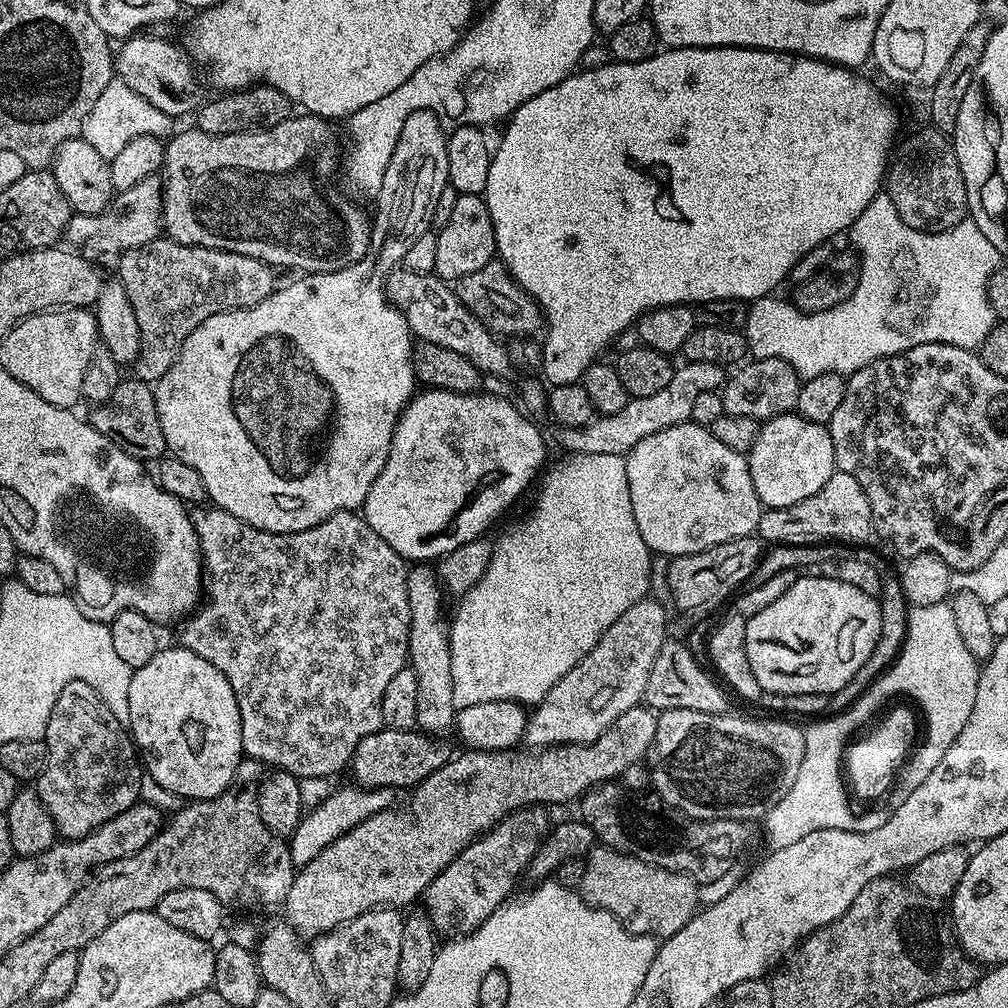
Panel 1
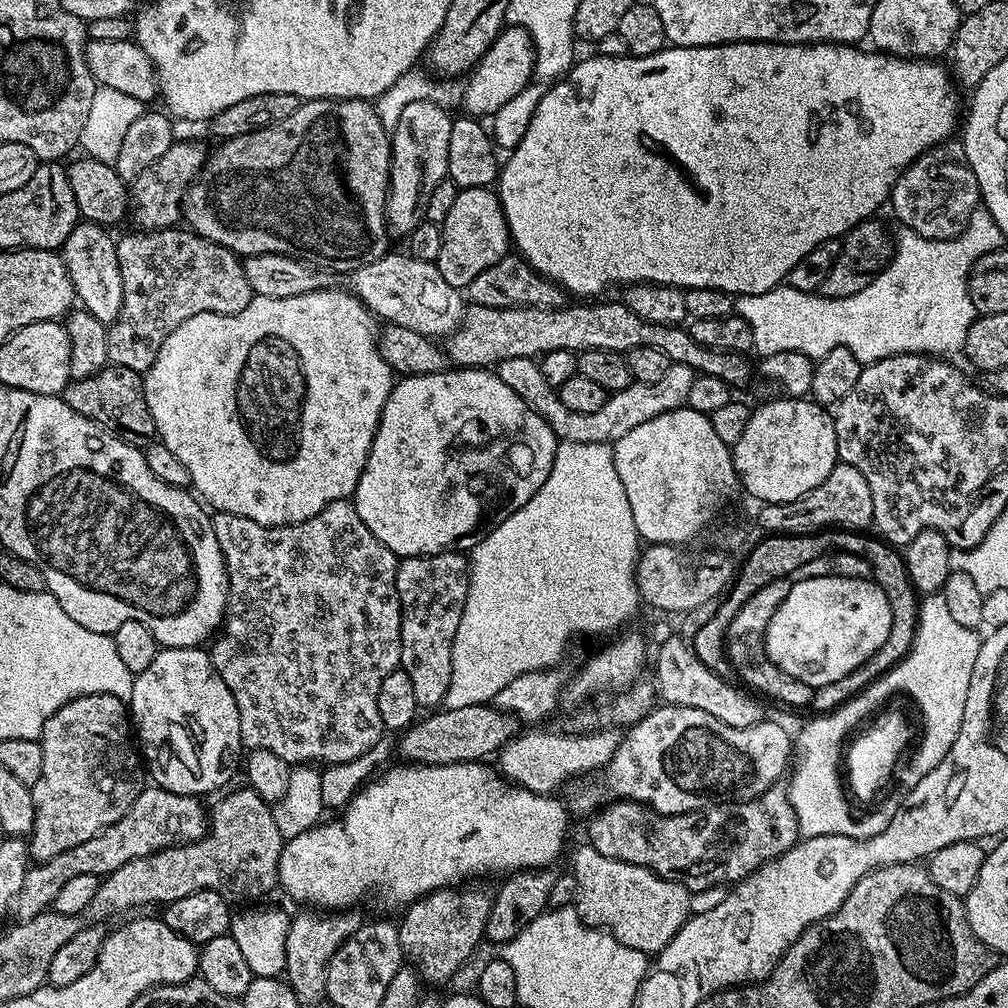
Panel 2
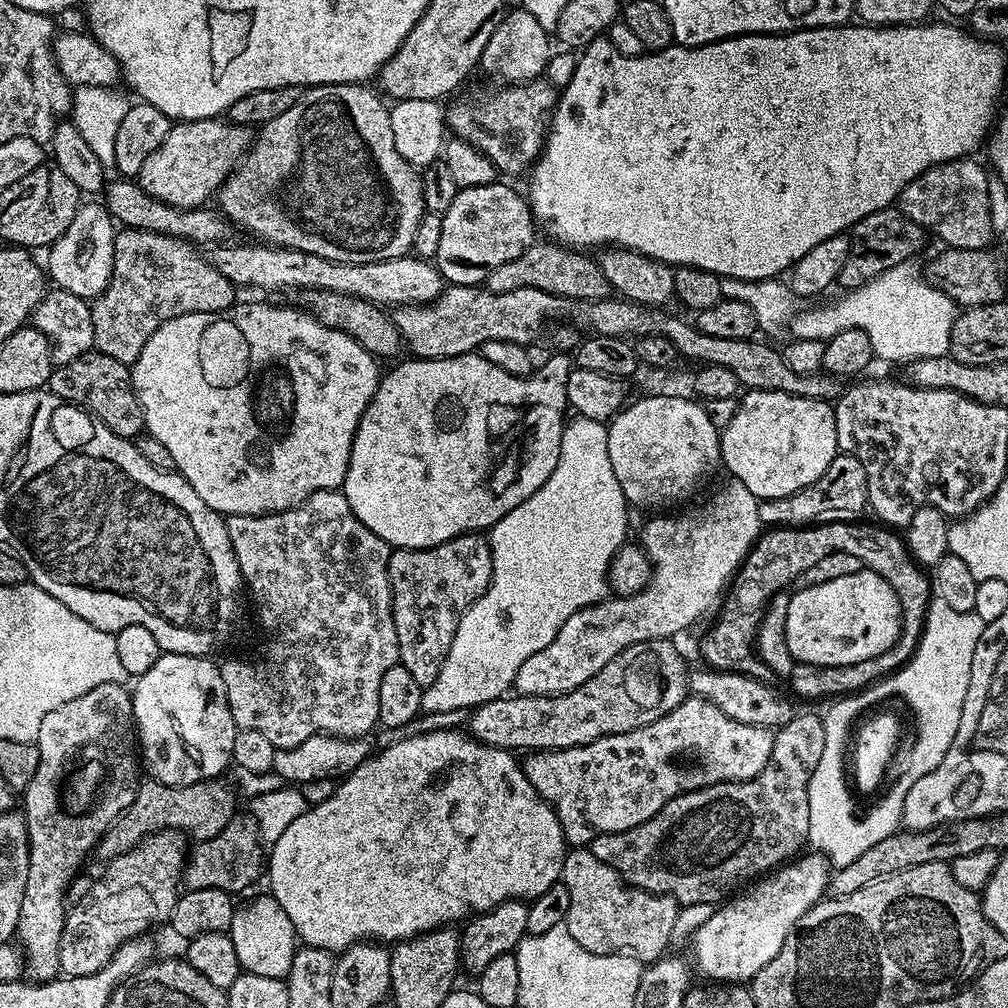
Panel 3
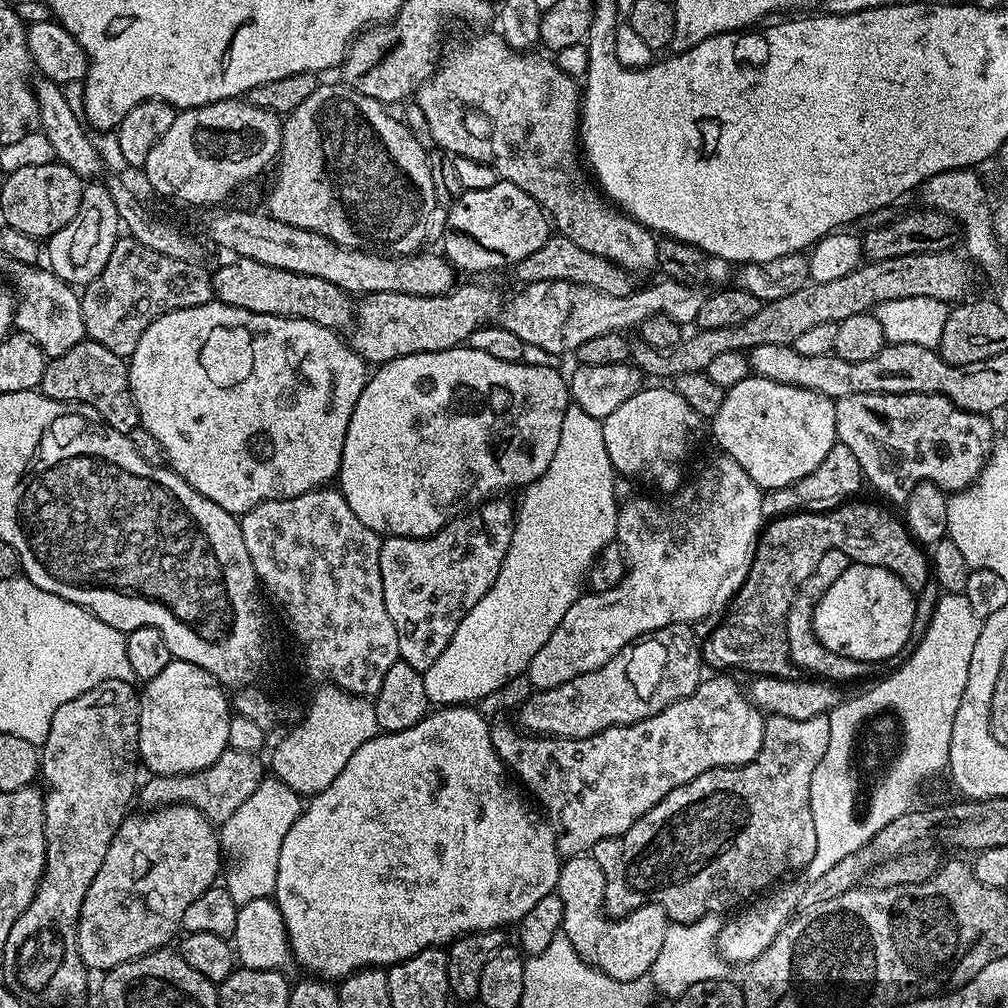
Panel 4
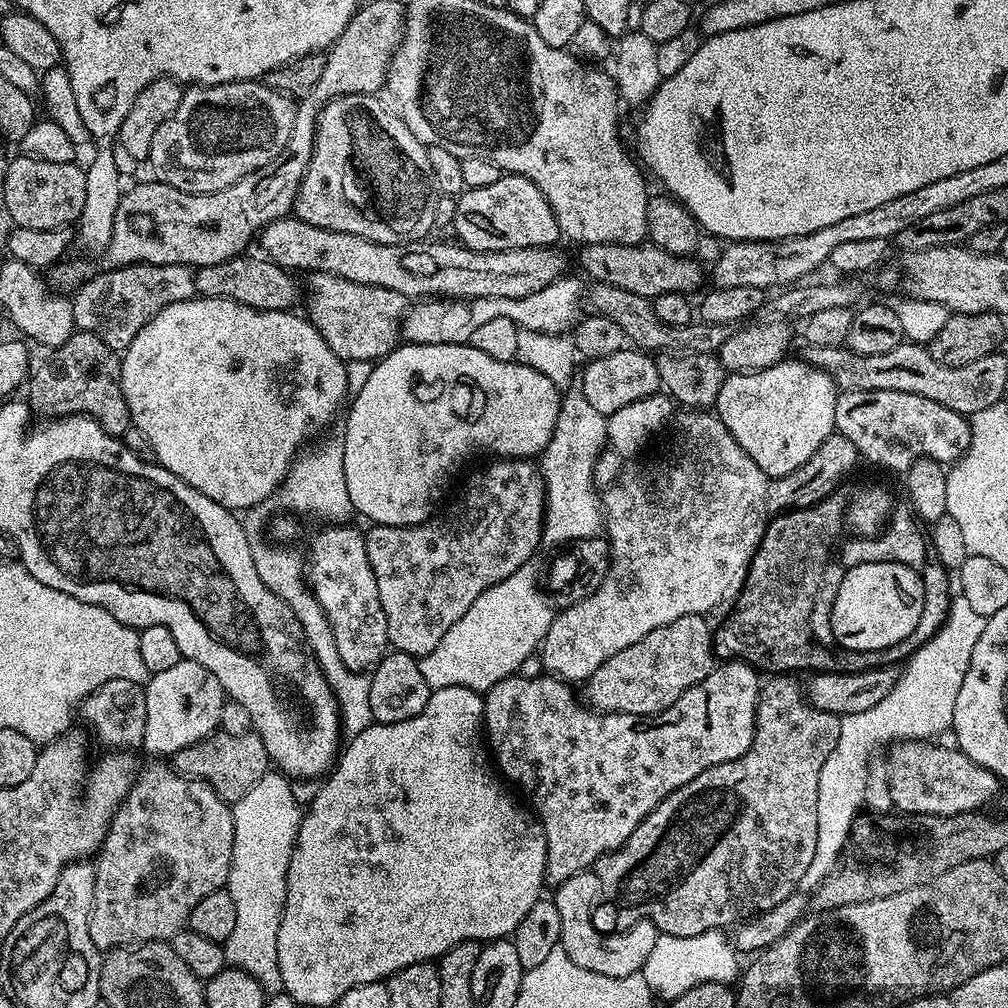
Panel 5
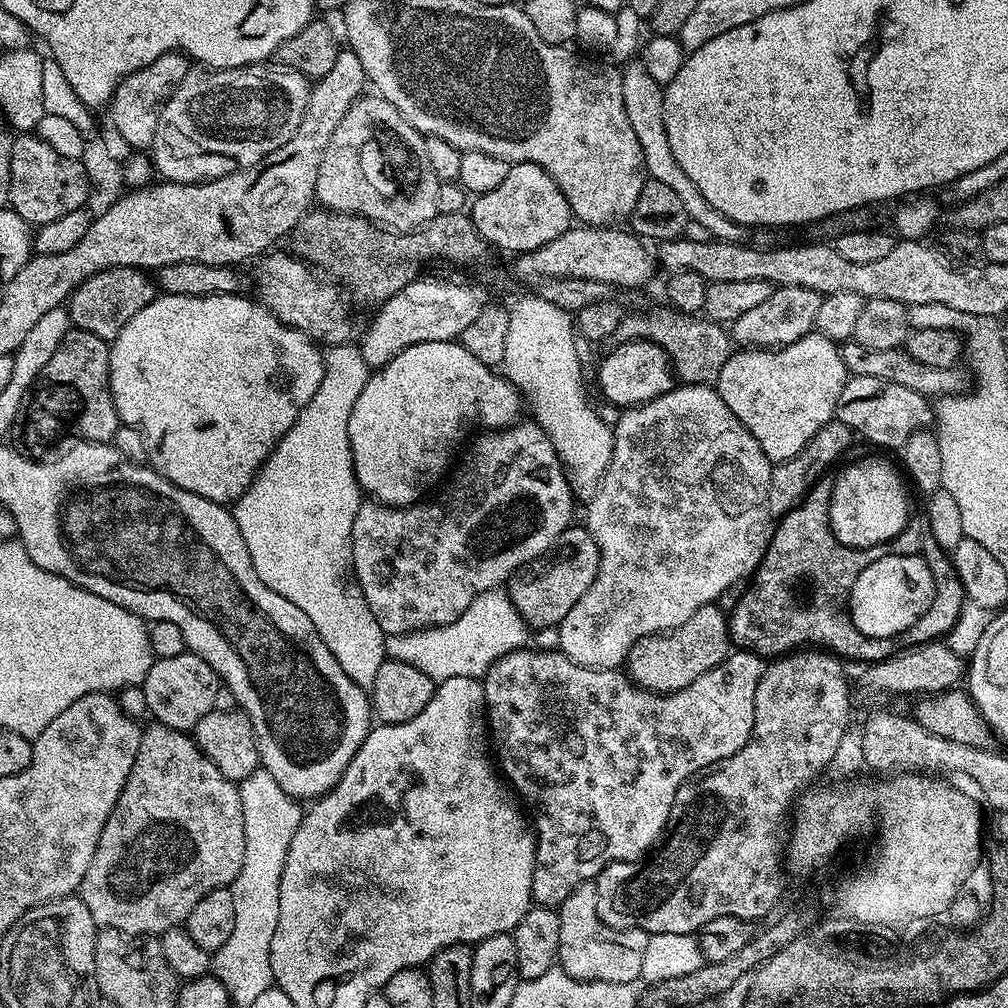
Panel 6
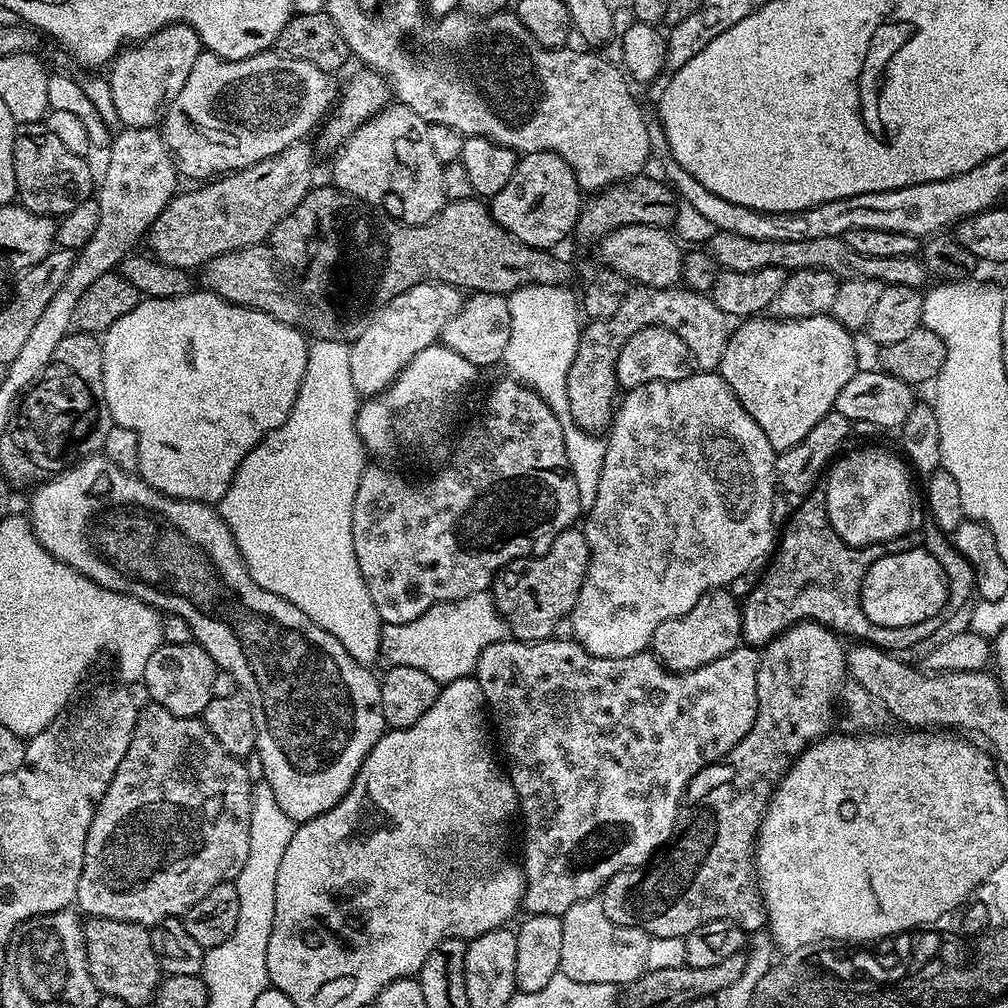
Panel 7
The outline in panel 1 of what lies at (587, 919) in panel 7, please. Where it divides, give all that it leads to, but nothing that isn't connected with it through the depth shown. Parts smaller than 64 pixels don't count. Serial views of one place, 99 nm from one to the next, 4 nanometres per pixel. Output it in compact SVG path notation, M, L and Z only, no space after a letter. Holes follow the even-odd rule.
M603 846L589 850L578 891L587 904L614 914L627 932L653 938L673 936L701 907L698 885L686 874L647 864Z

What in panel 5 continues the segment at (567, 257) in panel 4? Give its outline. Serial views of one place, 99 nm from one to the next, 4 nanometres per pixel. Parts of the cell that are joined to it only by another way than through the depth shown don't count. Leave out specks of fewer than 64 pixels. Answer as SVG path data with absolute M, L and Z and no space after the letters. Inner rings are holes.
M651 242L586 244L579 251L580 268L589 276L589 281L622 286L622 290L630 290L632 294L642 294L649 298L671 292L692 294L695 288L703 289L706 284L706 268L703 268L696 258L675 256Z

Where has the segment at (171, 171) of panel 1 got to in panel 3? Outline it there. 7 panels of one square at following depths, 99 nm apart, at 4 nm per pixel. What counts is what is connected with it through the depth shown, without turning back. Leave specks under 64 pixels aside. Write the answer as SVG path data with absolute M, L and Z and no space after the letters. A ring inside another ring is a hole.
M364 84L309 87L286 114L266 122L255 133L248 155L220 187L219 211L237 229L245 228L269 245L304 251L335 263L377 263L409 255L426 211L424 181L398 152L394 130L390 130L389 105L377 96Z

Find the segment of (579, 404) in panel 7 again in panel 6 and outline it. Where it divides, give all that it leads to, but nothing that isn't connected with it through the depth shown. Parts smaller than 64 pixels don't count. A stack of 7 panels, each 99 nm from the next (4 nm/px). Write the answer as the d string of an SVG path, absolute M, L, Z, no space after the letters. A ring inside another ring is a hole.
M671 306L663 307L656 308L653 312L625 315L618 330L614 330L612 340L616 344L624 344L628 340L654 340L668 353L675 375L683 383L711 385L722 374L722 366L726 366L734 351L734 341L729 329L723 323L703 315L677 312Z

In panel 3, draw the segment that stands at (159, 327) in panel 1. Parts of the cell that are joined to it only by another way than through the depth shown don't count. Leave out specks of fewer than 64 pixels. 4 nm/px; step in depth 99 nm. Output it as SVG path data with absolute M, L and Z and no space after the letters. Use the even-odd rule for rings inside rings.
M121 227L114 238L114 266L110 282L102 295L91 301L95 351L131 366L136 363L138 354L142 354L142 346L146 346L150 334L154 334L162 322L170 322L170 318L178 318L182 314L224 312L237 303L236 292L237 285L220 274L197 245L157 232Z

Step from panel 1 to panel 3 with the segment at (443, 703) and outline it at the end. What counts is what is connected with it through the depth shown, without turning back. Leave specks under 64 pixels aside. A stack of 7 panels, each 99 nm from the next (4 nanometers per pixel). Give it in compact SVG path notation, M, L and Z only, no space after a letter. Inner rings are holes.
M468 532L450 542L442 542L437 548L398 548L393 551L388 563L388 577L392 587L392 613L394 630L398 634L399 663L414 674L414 682L418 682L420 688L426 689L430 682L434 682L450 650L450 642L454 642L462 614L466 614L468 607L482 598L488 589L492 577L492 545L483 535Z

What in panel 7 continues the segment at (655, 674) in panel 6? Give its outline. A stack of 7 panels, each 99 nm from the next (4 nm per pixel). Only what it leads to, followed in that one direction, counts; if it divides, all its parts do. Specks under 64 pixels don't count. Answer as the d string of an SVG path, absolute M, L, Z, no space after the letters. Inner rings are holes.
M727 587L713 588L685 616L662 622L662 626L654 630L650 648L661 664L672 672L689 672L741 647L744 635L742 604L728 591Z

